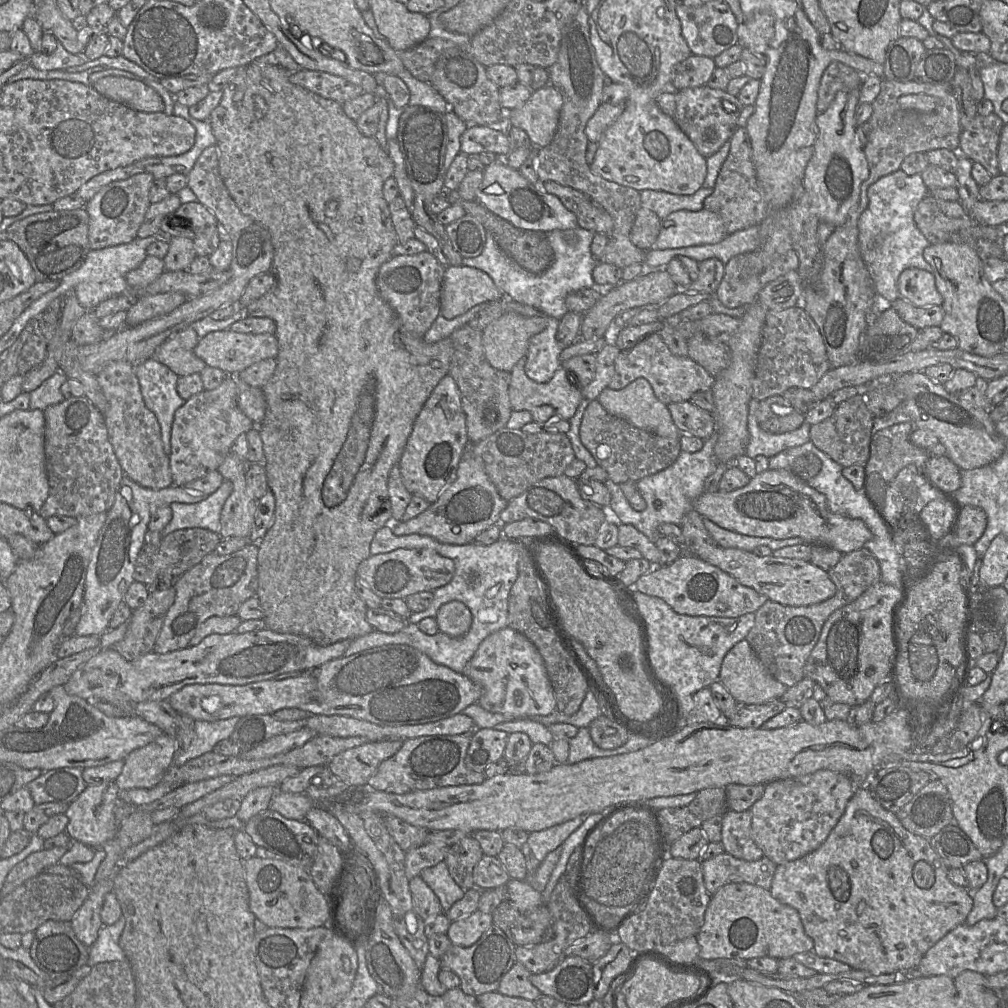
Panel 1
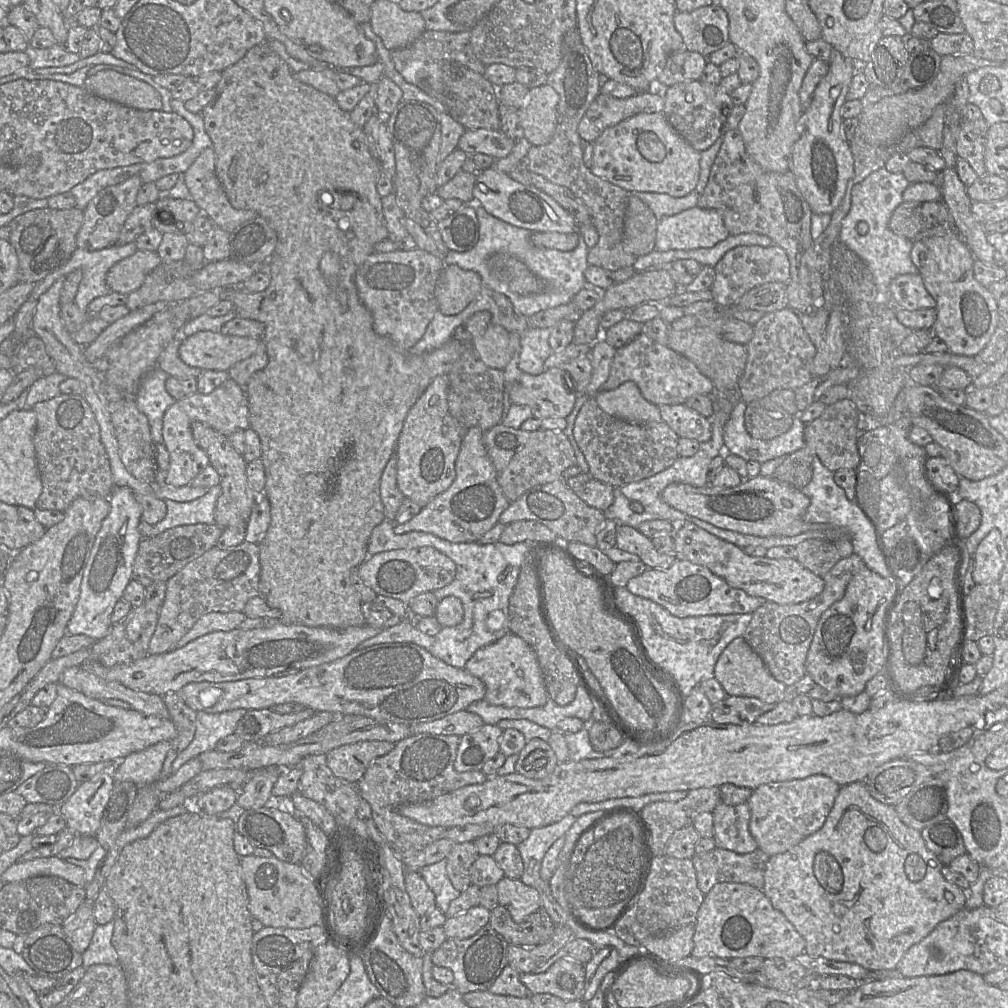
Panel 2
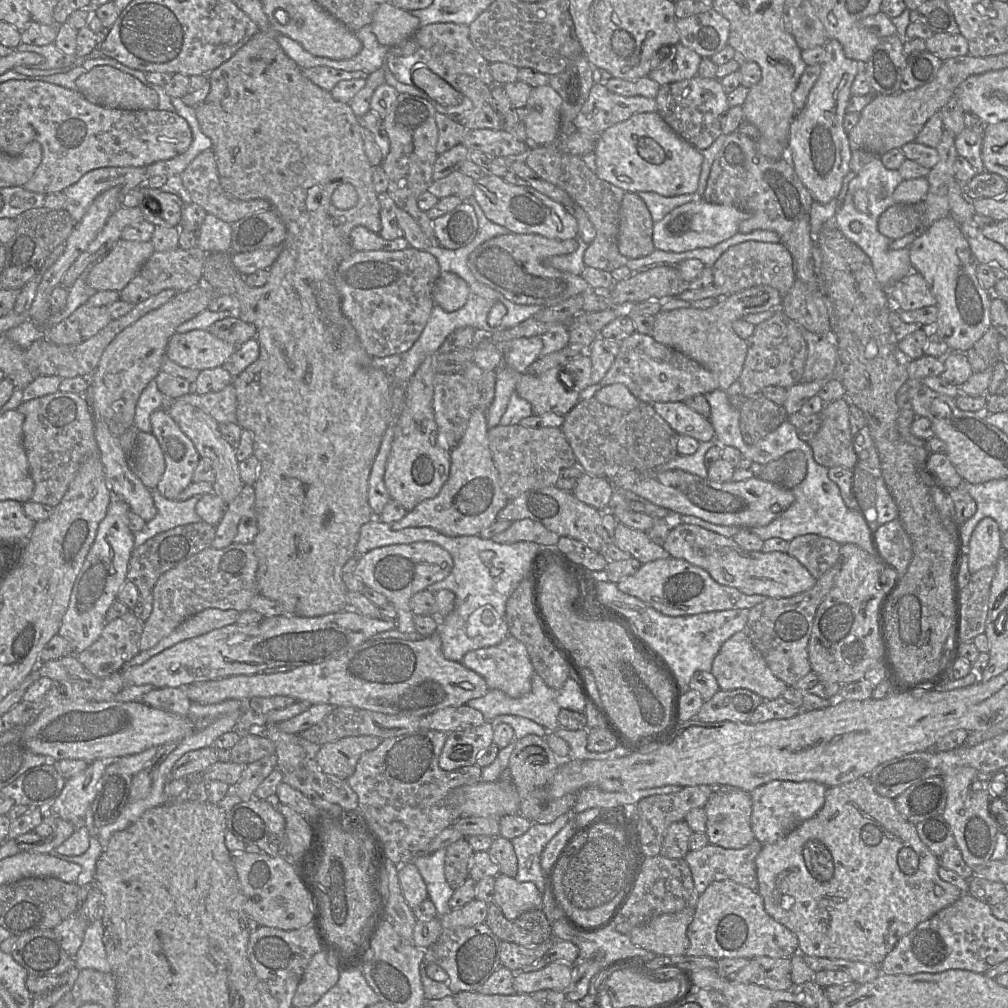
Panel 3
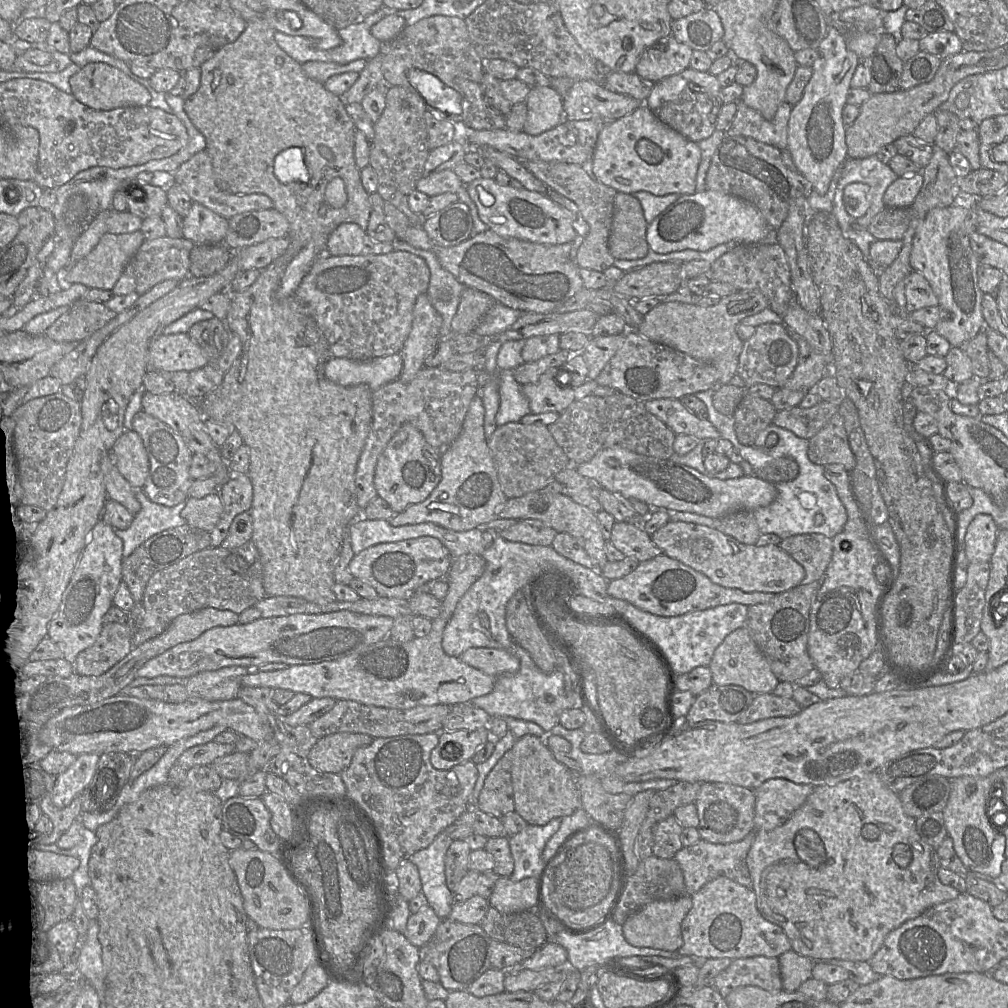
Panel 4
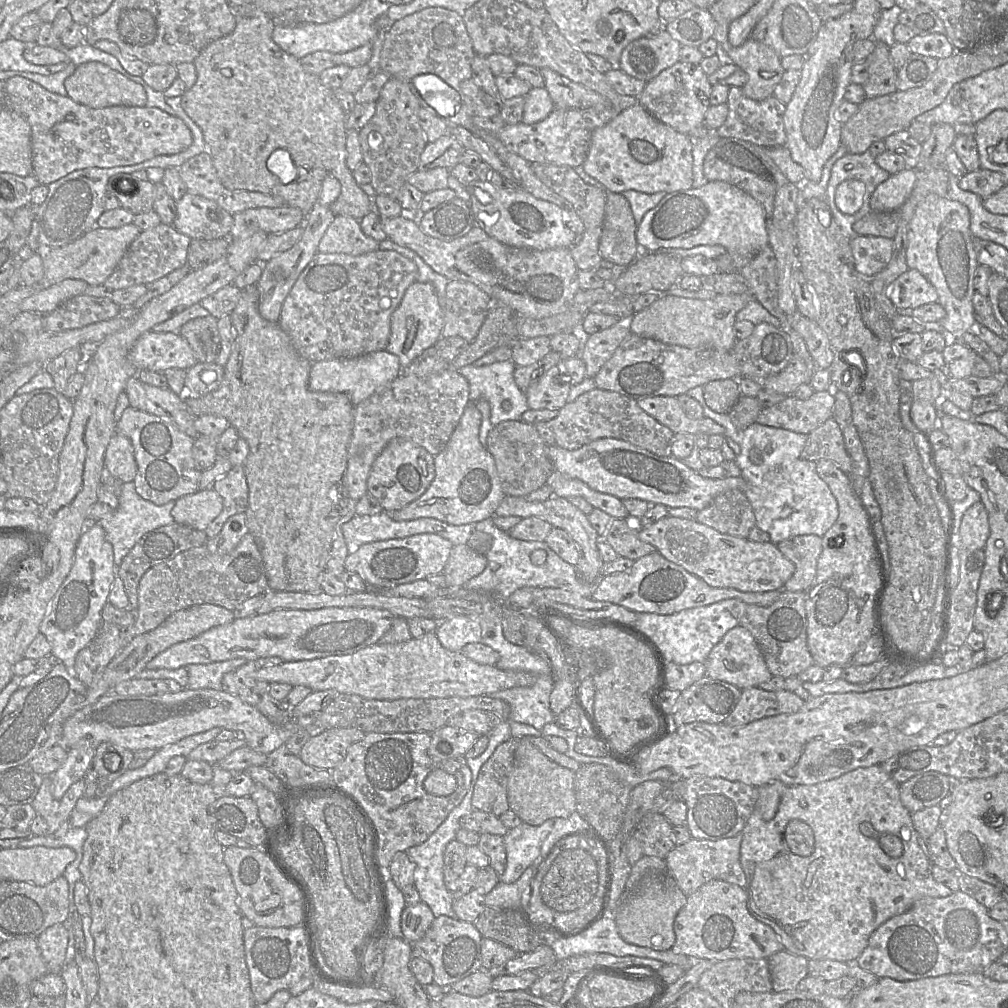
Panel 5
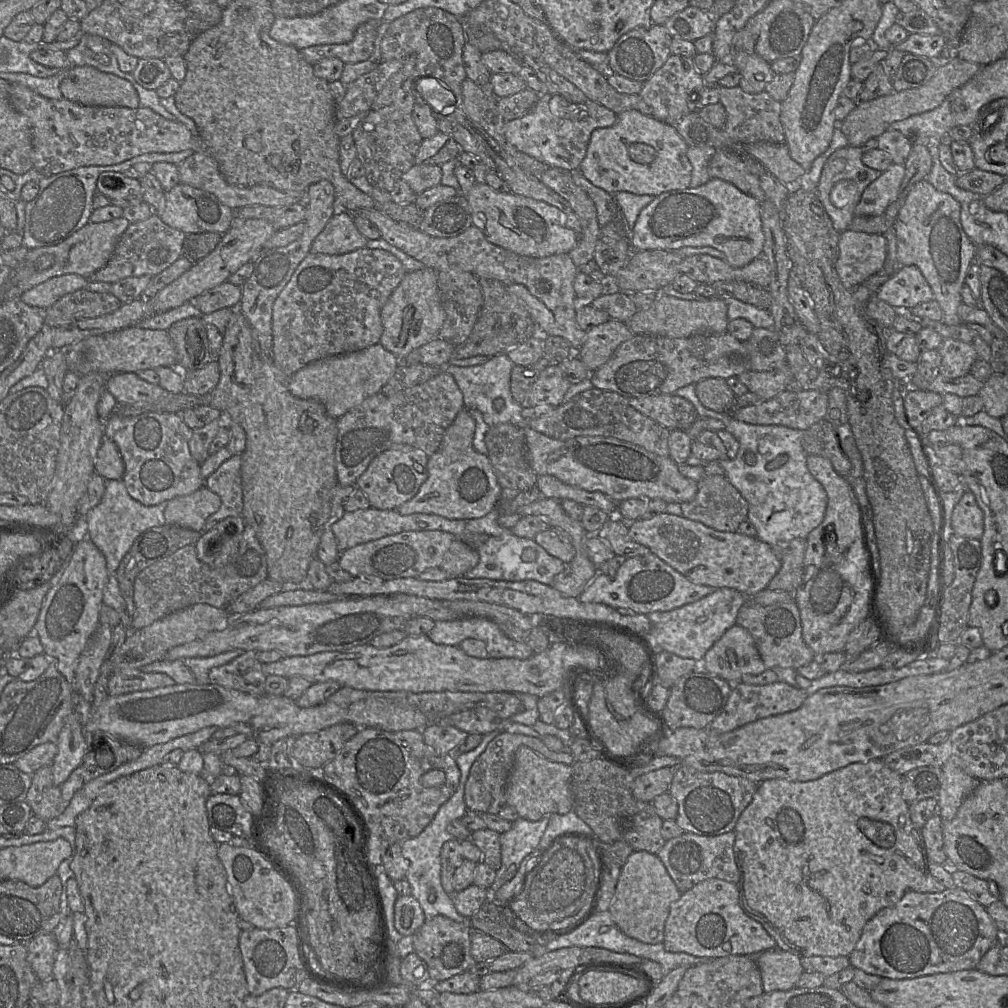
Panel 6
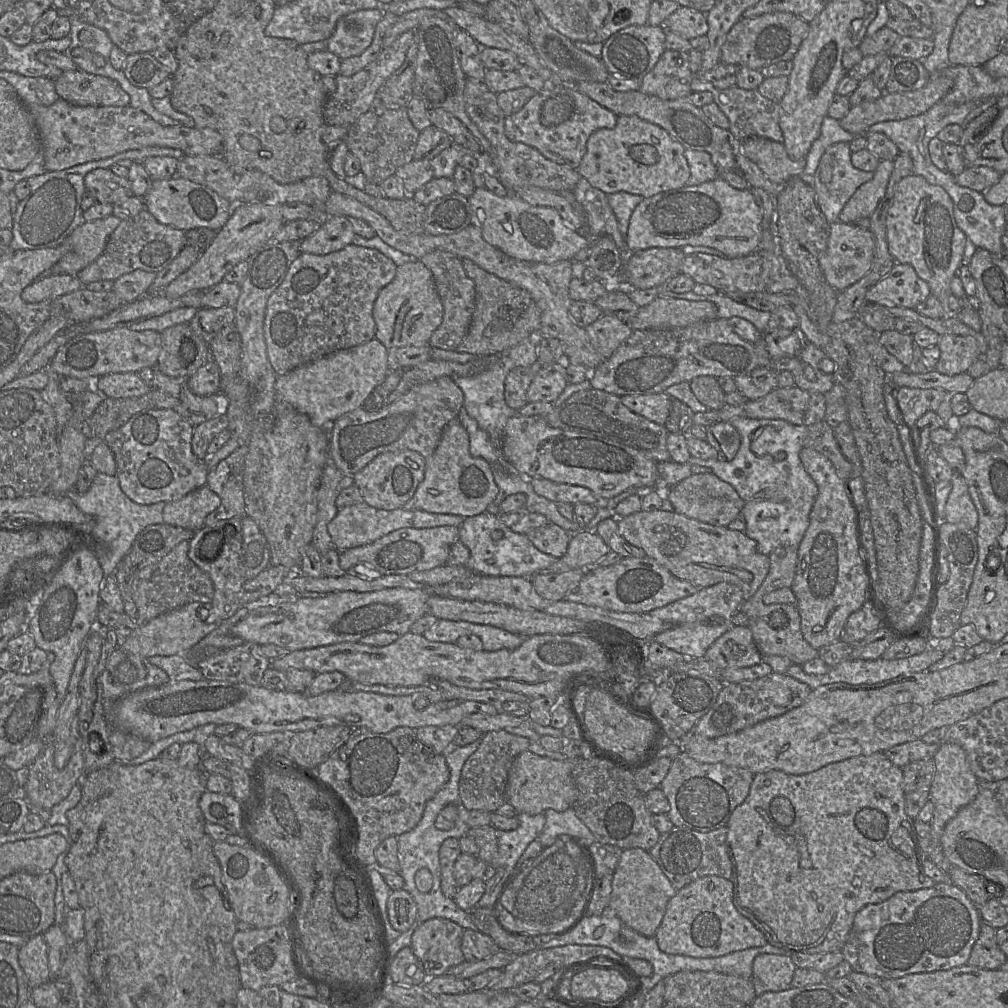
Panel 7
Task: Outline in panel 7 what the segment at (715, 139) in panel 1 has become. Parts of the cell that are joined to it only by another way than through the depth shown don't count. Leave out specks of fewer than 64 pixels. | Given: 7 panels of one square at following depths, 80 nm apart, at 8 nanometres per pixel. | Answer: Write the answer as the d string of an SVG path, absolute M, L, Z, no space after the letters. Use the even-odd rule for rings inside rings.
M665 50L654 68L642 78L639 90L663 100L689 98L695 76L689 64L687 52Z

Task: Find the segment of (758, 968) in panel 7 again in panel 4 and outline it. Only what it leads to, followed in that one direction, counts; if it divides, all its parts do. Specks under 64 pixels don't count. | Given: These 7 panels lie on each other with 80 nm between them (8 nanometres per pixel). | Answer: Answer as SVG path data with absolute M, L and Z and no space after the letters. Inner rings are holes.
M789 950L778 957L782 990L795 992L799 986L812 977L814 960Z

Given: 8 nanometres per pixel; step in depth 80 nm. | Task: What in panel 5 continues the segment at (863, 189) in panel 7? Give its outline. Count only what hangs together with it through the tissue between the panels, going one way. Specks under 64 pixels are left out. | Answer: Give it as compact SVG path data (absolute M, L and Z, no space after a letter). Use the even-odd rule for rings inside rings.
M906 168L879 184L871 195L872 212L898 210L909 198L917 181L918 174L913 168Z

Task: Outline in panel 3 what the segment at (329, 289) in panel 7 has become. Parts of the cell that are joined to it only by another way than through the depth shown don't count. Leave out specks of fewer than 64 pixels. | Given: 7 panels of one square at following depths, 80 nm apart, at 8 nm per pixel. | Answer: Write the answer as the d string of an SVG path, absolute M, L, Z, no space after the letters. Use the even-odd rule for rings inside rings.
M411 246L398 251L355 251L340 263L334 283L341 297L341 310L354 327L359 342L368 355L401 355L413 345L423 331L435 304L433 289L440 273L434 255Z

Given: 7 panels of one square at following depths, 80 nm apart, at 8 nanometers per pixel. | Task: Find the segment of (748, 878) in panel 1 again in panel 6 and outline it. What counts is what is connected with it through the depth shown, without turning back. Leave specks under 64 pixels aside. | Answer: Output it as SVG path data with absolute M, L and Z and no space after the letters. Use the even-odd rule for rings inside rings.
M733 830L713 836L703 836L684 831L681 835L667 840L656 855L664 864L681 893L709 878L738 883L740 873L735 861L735 838L736 835Z

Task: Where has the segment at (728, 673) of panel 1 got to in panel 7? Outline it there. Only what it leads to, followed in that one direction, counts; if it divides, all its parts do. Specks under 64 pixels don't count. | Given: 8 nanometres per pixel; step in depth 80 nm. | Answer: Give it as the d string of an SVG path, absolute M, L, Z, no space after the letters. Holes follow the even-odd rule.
M747 625L731 627L712 643L703 658L719 668L750 667L762 662Z

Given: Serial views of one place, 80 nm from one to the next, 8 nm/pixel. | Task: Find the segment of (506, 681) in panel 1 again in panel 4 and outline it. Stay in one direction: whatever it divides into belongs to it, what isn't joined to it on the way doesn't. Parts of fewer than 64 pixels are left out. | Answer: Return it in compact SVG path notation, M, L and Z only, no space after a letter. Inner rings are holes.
M469 648L460 655L460 659L469 666L495 677L504 673L516 673L520 668L519 659L504 649Z

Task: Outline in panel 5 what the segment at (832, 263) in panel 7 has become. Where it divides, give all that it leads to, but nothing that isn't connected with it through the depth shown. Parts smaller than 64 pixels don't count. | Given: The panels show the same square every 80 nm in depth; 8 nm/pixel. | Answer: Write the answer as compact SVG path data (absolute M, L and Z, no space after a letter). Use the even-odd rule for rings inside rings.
M856 235L850 239L855 270L863 277L872 277L890 262L894 240L879 236Z

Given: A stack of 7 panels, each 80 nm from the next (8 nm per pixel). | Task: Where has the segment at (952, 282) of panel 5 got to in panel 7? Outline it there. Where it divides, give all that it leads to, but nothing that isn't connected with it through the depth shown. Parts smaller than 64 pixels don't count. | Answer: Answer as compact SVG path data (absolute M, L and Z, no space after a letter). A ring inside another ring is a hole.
M912 173L905 176L895 187L885 223L888 248L896 263L913 266L917 275L928 283L945 314L950 314L948 301L953 295L950 284L960 266L966 262L971 247L955 221L949 194L920 175Z

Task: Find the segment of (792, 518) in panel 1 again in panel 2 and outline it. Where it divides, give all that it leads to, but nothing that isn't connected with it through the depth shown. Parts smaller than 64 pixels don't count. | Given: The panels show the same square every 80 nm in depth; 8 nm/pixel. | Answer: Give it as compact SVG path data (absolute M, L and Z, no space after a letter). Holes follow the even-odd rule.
M758 475L733 488L719 488L711 484L695 487L689 484L672 483L663 490L662 498L669 506L690 517L741 534L759 537L796 536L808 531L830 530L840 536L833 542L840 556L847 558L854 554L852 542L845 530L805 521L810 499L801 490L781 483L772 477Z

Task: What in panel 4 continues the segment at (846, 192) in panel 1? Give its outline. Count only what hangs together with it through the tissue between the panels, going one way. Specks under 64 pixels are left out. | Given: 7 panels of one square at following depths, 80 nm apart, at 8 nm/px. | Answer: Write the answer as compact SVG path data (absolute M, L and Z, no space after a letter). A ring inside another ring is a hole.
M836 27L828 28L817 50L819 57L811 66L812 76L804 88L802 98L790 113L786 150L810 189L824 195L834 173L848 159L842 110L847 104L851 80L861 60L847 48L845 36Z

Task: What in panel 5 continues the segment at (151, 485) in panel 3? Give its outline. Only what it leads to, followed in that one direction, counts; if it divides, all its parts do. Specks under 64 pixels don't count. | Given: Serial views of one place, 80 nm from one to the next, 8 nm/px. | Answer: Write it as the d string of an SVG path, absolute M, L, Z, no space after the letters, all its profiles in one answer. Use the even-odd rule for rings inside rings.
M116 433L104 452L104 469L123 483L133 482L137 463L131 441Z

